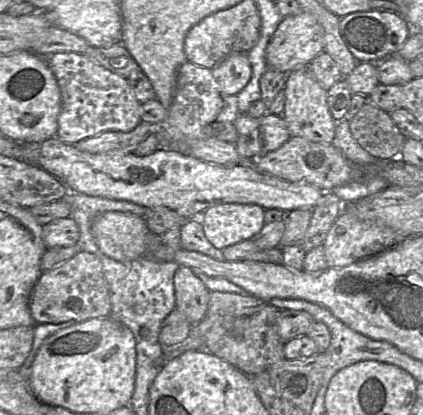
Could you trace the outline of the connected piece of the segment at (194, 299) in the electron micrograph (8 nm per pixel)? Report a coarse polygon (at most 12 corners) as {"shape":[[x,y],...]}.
{"shape":[[186,266],[174,275],[176,308],[192,326],[211,292]]}

